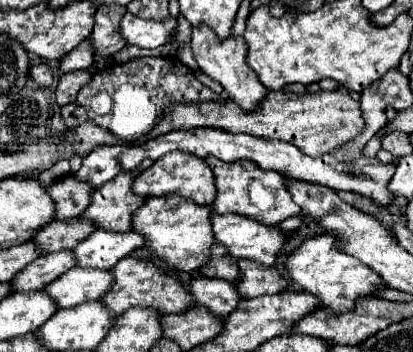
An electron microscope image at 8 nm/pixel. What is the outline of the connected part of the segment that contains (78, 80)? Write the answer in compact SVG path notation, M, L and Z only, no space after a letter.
M76 70L76 72L68 72L62 74L58 80L58 88L56 88L56 102L60 106L66 106L68 102L76 100L78 90L92 78L90 70Z

